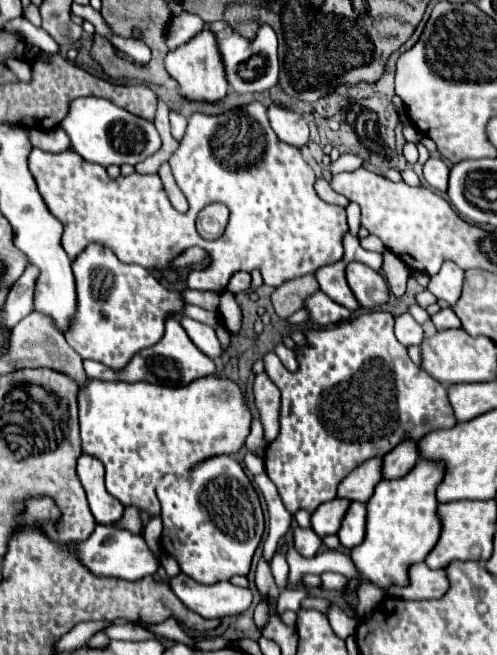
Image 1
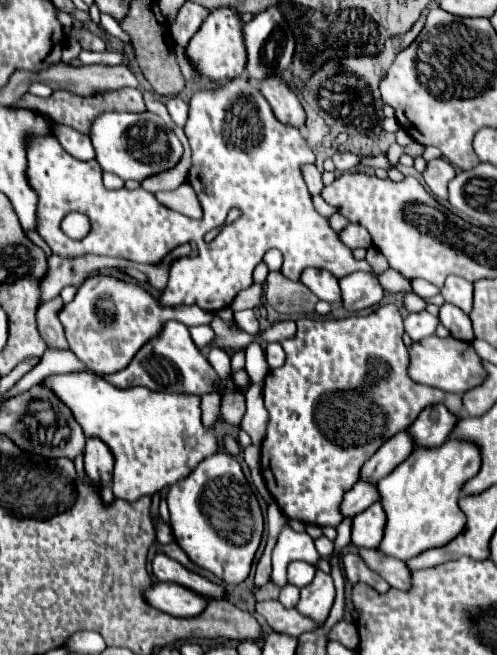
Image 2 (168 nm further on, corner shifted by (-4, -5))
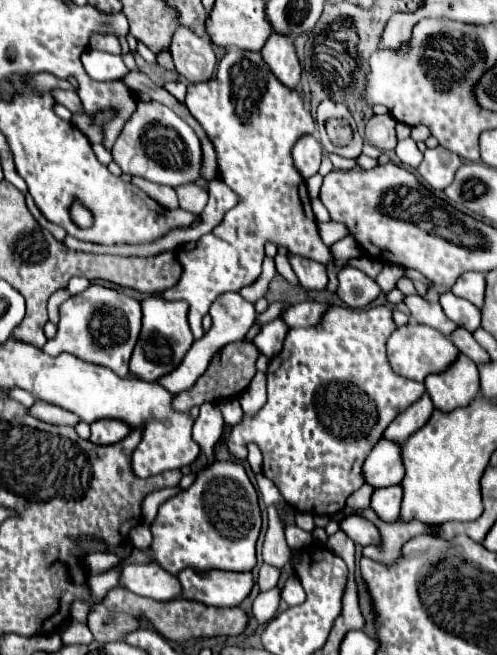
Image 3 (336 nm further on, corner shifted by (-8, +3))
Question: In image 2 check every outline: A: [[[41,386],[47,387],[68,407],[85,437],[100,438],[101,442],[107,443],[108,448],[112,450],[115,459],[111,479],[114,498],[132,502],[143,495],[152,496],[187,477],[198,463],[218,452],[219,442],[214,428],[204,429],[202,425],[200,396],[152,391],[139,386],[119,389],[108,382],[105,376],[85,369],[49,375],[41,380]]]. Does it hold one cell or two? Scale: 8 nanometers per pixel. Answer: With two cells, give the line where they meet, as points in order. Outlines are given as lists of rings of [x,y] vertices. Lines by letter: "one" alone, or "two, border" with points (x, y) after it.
A: one

